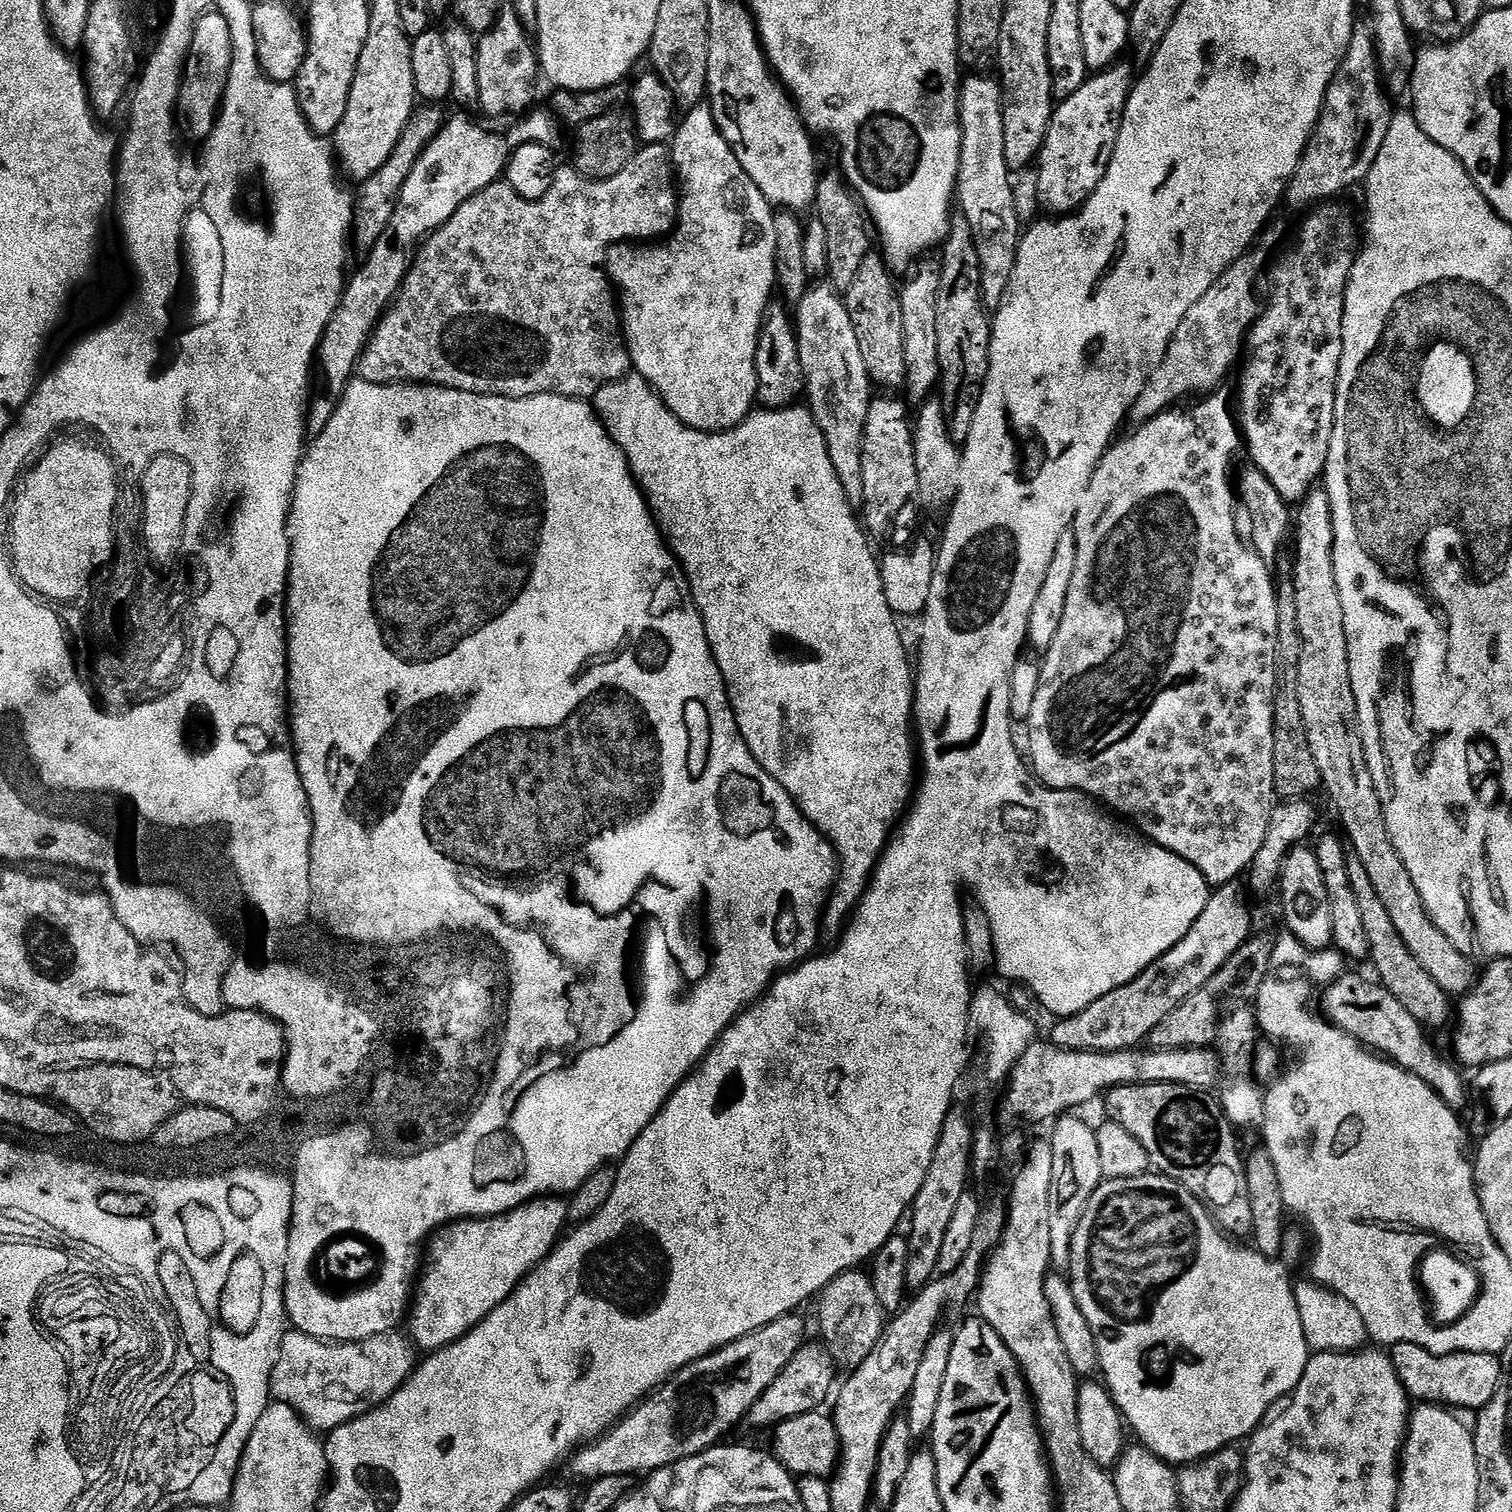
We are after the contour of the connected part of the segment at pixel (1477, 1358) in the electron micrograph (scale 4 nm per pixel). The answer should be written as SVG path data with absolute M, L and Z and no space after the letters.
M1406 1342L1391 1345L1388 1353L1399 1380L1413 1401L1479 1412L1496 1393L1498 1356L1495 1352L1451 1352L1448 1355L1434 1355L1417 1343Z

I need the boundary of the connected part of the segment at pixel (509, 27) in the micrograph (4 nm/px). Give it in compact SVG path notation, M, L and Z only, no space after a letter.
M511 6L501 7L494 26L479 37L477 66L479 111L484 111L488 116L516 118L533 107L532 95L536 92L536 76L538 80L538 48L530 35L530 29L520 21Z

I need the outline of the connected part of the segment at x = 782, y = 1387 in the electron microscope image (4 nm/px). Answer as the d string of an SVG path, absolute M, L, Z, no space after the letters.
M805 1343L798 1350L798 1354L794 1354L794 1358L790 1358L786 1370L782 1370L782 1374L778 1374L778 1378L774 1378L774 1382L768 1387L766 1394L762 1394L762 1398L758 1398L758 1402L754 1402L754 1406L750 1406L746 1424L752 1428L772 1430L783 1420L823 1409L825 1407L824 1399L828 1395L828 1399L833 1395L834 1385L837 1383L836 1373L838 1373L837 1364L823 1343Z

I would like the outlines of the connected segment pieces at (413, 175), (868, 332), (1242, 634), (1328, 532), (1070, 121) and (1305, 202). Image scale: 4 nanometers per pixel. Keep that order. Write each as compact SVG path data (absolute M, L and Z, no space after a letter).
M529 111L513 123L517 124L509 130L508 140L475 124L468 117L471 115L449 115L445 119L443 130L428 143L422 158L418 158L414 170L410 170L406 186L402 186L398 207L386 225L382 238L378 238L378 242L374 242L374 250L363 257L364 265L356 273L351 273L344 285L344 293L340 295L340 305L336 307L326 326L320 343L318 363L314 368L314 387L308 405L309 437L315 438L322 434L330 418L334 418L334 410L338 410L344 391L356 376L356 364L360 355L364 353L372 331L380 324L380 319L400 293L421 243L433 232L437 232L454 215L458 206L462 206L462 202L503 177L512 149L523 144L555 145L557 121L551 111L536 111Z
M869 254L854 282L843 289L844 305L850 314L850 326L858 338L858 350L862 350L862 362L866 362L868 377L873 385L885 384L888 388L901 387L906 378L906 349L902 331L902 302L897 281L892 281L893 269L880 254Z
M1216 390L1216 391L1214 391L1214 392L1212 392L1212 393L1211 393L1211 394L1208 394L1208 395L1205 395L1205 396L1204 396L1204 397L1203 397L1203 398L1200 398L1200 399L1197 399L1197 400L1196 400L1196 401L1195 401L1195 402L1192 402L1192 403L1196 403L1196 402L1197 402L1197 404L1192 404L1192 403L1189 403L1189 404L1188 404L1188 405L1187 405L1187 406L1173 406L1173 407L1171 407L1171 408L1168 408L1168 409L1166 409L1166 411L1164 411L1164 412L1163 412L1163 413L1162 413L1162 414L1158 414L1158 415L1157 415L1157 416L1155 416L1155 417L1154 417L1154 418L1150 418L1150 419L1149 419L1149 420L1148 420L1148 421L1147 421L1147 422L1145 422L1145 424L1142 424L1142 425L1139 425L1139 427L1137 427L1137 428L1136 428L1136 429L1135 429L1135 430L1136 430L1136 431L1137 431L1137 432L1132 432L1132 433L1130 433L1130 434L1129 434L1129 436L1128 436L1128 437L1126 437L1126 438L1125 438L1125 440L1120 440L1120 439L1117 439L1117 440L1116 440L1116 441L1115 441L1115 443L1113 443L1113 445L1112 445L1112 447L1111 447L1111 448L1109 448L1109 449L1108 449L1108 451L1107 451L1107 452L1105 452L1105 453L1104 453L1104 457L1102 457L1102 458L1101 458L1101 460L1100 460L1100 464L1099 464L1099 465L1098 465L1098 467L1096 467L1096 469L1095 469L1095 470L1094 470L1094 478L1093 478L1093 479L1092 479L1092 481L1091 481L1091 482L1090 482L1090 486L1086 486L1086 495L1085 495L1085 496L1084 496L1084 497L1083 497L1083 498L1082 498L1082 503L1080 503L1080 505L1078 505L1078 514L1077 514L1077 515L1076 515L1076 520L1075 520L1075 521L1074 521L1074 522L1073 522L1073 524L1072 524L1072 526L1071 526L1071 529L1070 529L1070 531L1072 531L1072 532L1073 532L1073 534L1075 534L1075 535L1076 535L1076 541L1077 541L1077 542L1078 542L1078 558L1077 558L1077 560L1076 560L1076 565L1075 565L1075 569L1074 569L1074 578L1073 578L1073 580L1071 580L1071 582L1070 582L1070 591L1069 591L1069 594L1068 594L1068 597L1067 597L1067 598L1066 598L1066 611L1064 611L1064 613L1062 613L1062 626L1058 626L1058 634L1054 634L1054 642L1050 642L1050 646L1049 646L1049 647L1048 647L1048 651L1047 651L1047 652L1045 652L1045 653L1043 653L1043 656L1042 656L1042 660L1044 660L1044 665L1042 665L1042 666L1041 666L1041 668L1040 668L1040 681L1038 681L1038 682L1037 682L1037 684L1036 684L1036 693L1034 693L1034 694L1033 694L1033 696L1032 696L1032 709L1030 709L1030 710L1029 710L1029 712L1028 712L1028 752L1029 752L1029 753L1028 753L1028 752L1027 752L1027 755L1028 755L1028 756L1029 756L1029 757L1030 757L1030 768L1031 768L1031 771L1032 771L1032 772L1033 772L1033 773L1034 773L1034 775L1035 775L1035 777L1036 777L1036 779L1037 779L1037 780L1039 780L1039 781L1040 781L1040 783L1042 783L1042 784L1044 784L1044 785L1046 785L1046 786L1047 786L1047 788L1066 788L1066 789L1068 789L1068 791L1069 791L1069 792L1085 792L1085 794L1086 794L1086 795L1088 795L1088 796L1090 796L1090 797L1092 797L1092 799L1094 799L1094 800L1098 800L1098 801L1100 801L1100 803L1101 803L1101 805L1104 805L1104 806L1107 806L1107 807L1108 807L1108 808L1109 808L1109 809L1111 809L1111 811L1113 811L1113 812L1115 812L1115 813L1117 813L1117 814L1119 814L1119 815L1120 815L1120 816L1121 816L1121 817L1124 817L1124 818L1127 818L1127 819L1128 819L1128 820L1129 820L1129 821L1132 821L1132 822L1135 822L1135 823L1136 823L1136 824L1137 824L1137 825L1138 825L1138 828L1139 828L1139 831L1141 831L1141 832L1143 832L1143 833L1144 833L1144 835L1145 835L1145 836L1147 836L1147 837L1148 837L1148 839L1150 839L1150 840L1153 840L1153 842L1154 842L1154 843L1156 843L1156 844L1157 844L1157 845L1158 845L1158 846L1162 846L1162 847L1163 847L1163 848L1165 848L1165 849L1166 849L1166 850L1170 850L1170 851L1171 851L1171 852L1173 852L1173 853L1174 853L1174 854L1178 854L1178 858L1182 858L1182 859L1183 859L1183 860L1185 860L1185 861L1186 861L1186 862L1190 862L1190 866L1194 866L1194 867L1195 867L1195 868L1196 868L1196 869L1197 869L1197 870L1198 870L1198 871L1200 871L1200 873L1201 873L1201 874L1202 874L1202 878L1203 878L1203 879L1204 879L1204 880L1205 880L1205 882L1206 882L1206 883L1207 883L1207 884L1208 884L1208 885L1210 885L1210 886L1219 886L1219 885L1221 885L1221 884L1229 884L1229 883L1230 883L1230 882L1234 882L1234 881L1235 881L1235 880L1240 880L1240 879L1241 879L1241 877L1243 877L1243 876L1244 876L1244 875L1245 875L1245 873L1247 873L1247 872L1248 872L1248 871L1249 871L1249 868L1251 868L1251 867L1252 867L1252 863L1253 863L1253 862L1254 862L1254 858L1256 858L1256 857L1257 857L1257 855L1258 855L1258 850L1260 850L1260 849L1261 849L1261 847L1262 847L1262 842L1265 842L1265 841L1266 841L1266 832L1267 832L1267 831L1268 831L1268 829L1269 829L1269 827L1270 827L1270 818L1271 818L1271 812L1272 812L1272 811L1274 811L1274 809L1275 809L1275 808L1276 808L1276 805L1277 805L1277 803L1278 803L1278 795L1277 795L1277 790L1276 790L1276 786L1275 786L1275 780L1274 780L1274 702L1275 702L1275 688L1276 688L1276 683L1277 683L1277 682L1278 682L1278 677L1277 677L1277 671L1276 671L1276 669L1275 669L1275 668L1276 668L1276 663L1277 663L1277 662L1278 662L1278 606L1277 606L1277 605L1276 605L1276 584L1275 584L1275 583L1274 583L1274 576L1273 576L1273 573L1272 573L1272 572L1271 572L1271 574L1272 574L1272 576L1271 576L1271 574L1270 574L1270 573L1268 573L1268 568L1270 568L1270 564L1269 564L1269 561L1267 561L1267 560L1264 560L1264 559L1262 559L1262 557L1260 557L1260 555L1258 555L1258 554L1257 554L1257 553L1256 553L1256 549L1255 549L1255 548L1253 548L1253 547L1251 547L1251 546L1249 546L1249 545L1248 545L1248 544L1247 544L1247 543L1246 543L1246 540L1245 540L1245 537L1244 537L1244 540L1243 540L1243 538L1242 538L1242 537L1240 537L1240 532L1239 532L1239 530L1238 530L1238 529L1236 529L1236 512L1237 512L1237 516L1238 516L1238 496L1237 496L1237 493L1236 493L1236 492L1235 492L1235 491L1234 491L1234 488L1233 488L1233 484L1234 484L1234 480L1233 480L1233 477L1232 477L1232 475L1233 475L1233 472L1232 472L1232 459L1234 459L1234 458L1235 458L1235 456L1236 456L1236 455L1238 455L1238 454L1239 454L1239 452L1240 452L1240 455L1241 455L1241 452L1242 452L1242 433L1241 433L1241 431L1240 431L1240 425L1239 425L1239 423L1238 423L1238 420L1237 420L1237 417L1236 417L1236 416L1235 416L1235 415L1234 415L1234 408L1233 408L1233 405L1232 405L1232 408L1231 408L1231 406L1230 406L1230 405L1228 405L1228 400L1227 400L1227 398L1226 398L1226 397L1224 397L1224 396L1223 396L1223 394L1222 394L1222 393L1223 393L1223 391L1220 391L1220 390Z
M1313 487L1312 491L1299 501L1298 508L1300 513L1297 511L1294 516L1296 560L1294 559L1292 564L1291 575L1298 606L1299 633L1302 634L1302 660L1299 663L1298 679L1299 705L1302 706L1302 717L1311 753L1314 754L1318 770L1321 772L1323 791L1328 791L1328 800L1348 834L1347 841L1359 861L1366 866L1366 874L1370 874L1370 882L1374 882L1374 890L1378 890L1378 898L1382 898L1382 903L1390 912L1390 918L1393 919L1398 934L1402 934L1402 942L1406 942L1406 948L1414 954L1414 958L1418 958L1418 962L1422 962L1430 978L1434 978L1434 982L1438 982L1438 986L1442 986L1442 990L1447 992L1449 997L1463 997L1476 982L1477 965L1471 956L1463 956L1458 946L1454 946L1454 942L1450 942L1450 938L1446 938L1446 934L1442 934L1442 930L1434 926L1418 894L1418 886L1414 886L1414 878L1410 878L1410 870L1406 870L1406 862L1402 862L1398 850L1394 850L1394 842L1390 842L1390 830L1386 830L1382 802L1378 798L1378 790L1374 790L1374 774L1370 774L1370 766L1366 762L1366 750L1358 722L1358 702L1354 698L1354 686L1350 682L1346 618L1342 614L1342 598L1338 594L1338 582L1334 578L1334 522L1328 493L1323 487Z
M1117 62L1110 68L1089 75L1088 81L1078 90L1074 90L1070 98L1059 101L1055 105L1050 130L1046 134L1044 145L1040 147L1038 157L1038 194L1041 205L1052 211L1049 213L1071 214L1085 204L1090 194L1094 194L1094 190L1098 190L1112 161L1114 146L1118 142L1118 134L1122 126L1122 118L1128 105L1128 96L1132 92L1134 83L1133 65L1124 63Z
M1353 27L1344 61L1326 90L1316 129L1308 139L1294 178L1288 184L1286 204L1292 208L1308 210L1321 202L1339 197L1336 196L1339 192L1355 184L1363 185L1374 166L1374 158L1378 158L1378 150L1382 150L1386 130L1390 130L1394 111L1391 102L1380 75L1376 38L1371 27Z

